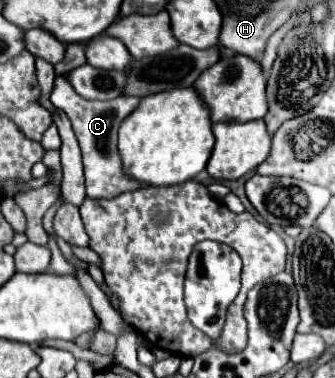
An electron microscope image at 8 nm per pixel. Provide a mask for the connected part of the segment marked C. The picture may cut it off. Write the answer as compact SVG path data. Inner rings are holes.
M60 75L60 77L56 77L50 101L56 109L62 109L70 117L74 133L80 141L80 149L82 149L82 157L84 157L88 197L92 197L92 199L114 199L116 195L120 195L124 191L134 191L136 187L146 187L146 183L136 183L136 179L132 179L130 175L124 173L122 163L120 163L120 153L116 147L120 123L138 107L140 99L116 97L112 101L92 103L92 101L76 95L71 84Z

